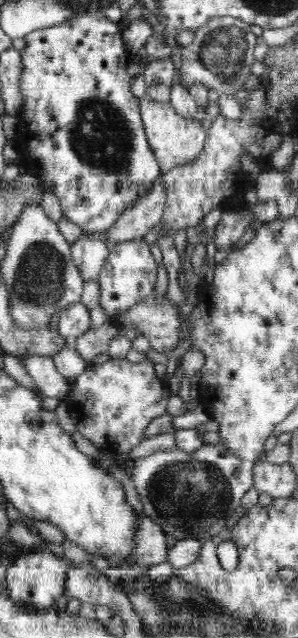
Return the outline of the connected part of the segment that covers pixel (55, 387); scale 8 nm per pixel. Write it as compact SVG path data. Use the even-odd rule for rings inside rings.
M29 355L18 356L27 372L31 375L41 393L54 399L64 399L71 391L69 381L56 369L53 357Z

